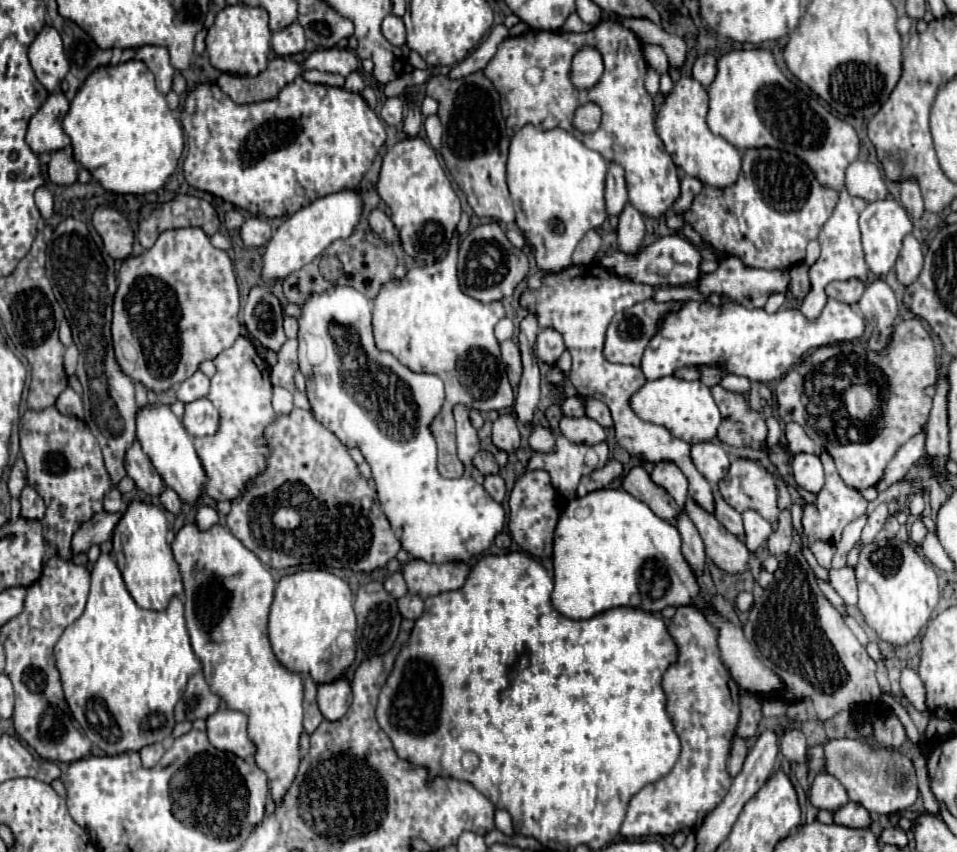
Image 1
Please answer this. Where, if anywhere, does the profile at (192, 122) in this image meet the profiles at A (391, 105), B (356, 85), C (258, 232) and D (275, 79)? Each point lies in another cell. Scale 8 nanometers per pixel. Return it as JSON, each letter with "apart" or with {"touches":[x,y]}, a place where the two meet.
{"A":{"touches":[380,118]},"B":{"touches":[350,91]},"C":{"touches":[259,216]},"D":{"touches":[253,102]}}

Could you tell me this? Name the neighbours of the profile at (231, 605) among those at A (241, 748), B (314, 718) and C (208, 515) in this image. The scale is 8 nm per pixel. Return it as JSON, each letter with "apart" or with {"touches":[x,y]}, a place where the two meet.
{"A":{"touches":[246,727]},"B":{"touches":[302,702]},"C":{"touches":[204,529]}}

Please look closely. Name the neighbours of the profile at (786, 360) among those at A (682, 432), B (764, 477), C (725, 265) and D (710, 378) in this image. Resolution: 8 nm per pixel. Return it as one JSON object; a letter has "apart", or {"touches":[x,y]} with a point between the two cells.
{"A":{"touches":[660,377]},"B":"apart","C":{"touches":[741,303]},"D":{"touches":[713,366]}}

